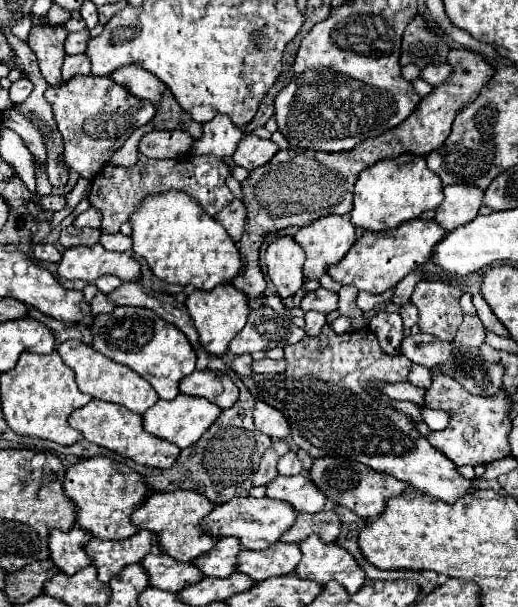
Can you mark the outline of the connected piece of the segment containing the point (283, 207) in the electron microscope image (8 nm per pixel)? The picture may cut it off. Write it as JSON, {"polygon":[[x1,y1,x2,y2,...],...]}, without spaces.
{"polygon":[[452,49,448,53,448,61,454,67,452,77,446,83,434,87,434,91,426,95,418,103,414,113,398,127,388,129,380,137,362,141,360,145,356,145,356,149,344,153,326,153,326,151,310,151,310,149,278,151,272,157,272,161,250,171,250,177,242,183,244,189,242,201,248,209,248,221,246,221,246,231,238,243,242,255,242,271,240,277,232,279,234,287,244,291,250,301,256,301,264,295,266,281,260,271,258,251,268,233,276,233,286,227,304,227,316,221,318,217,332,215,332,213,334,215,350,213,354,183,360,171,374,165,376,161,394,159,402,153,424,157,446,141,454,117,460,113,460,109,464,109,478,97,480,89,490,81,494,73,494,67,482,55,472,53,468,49]]}

